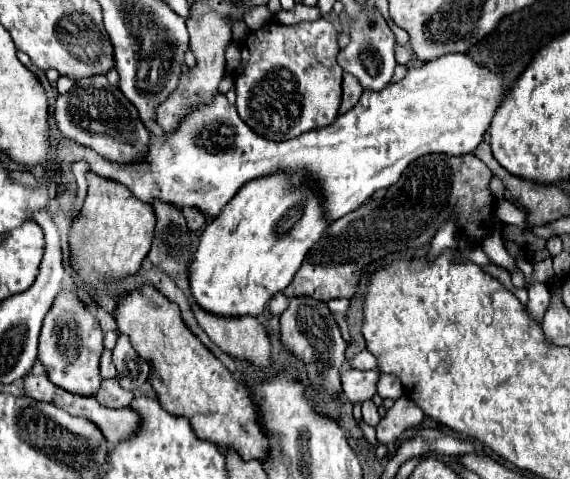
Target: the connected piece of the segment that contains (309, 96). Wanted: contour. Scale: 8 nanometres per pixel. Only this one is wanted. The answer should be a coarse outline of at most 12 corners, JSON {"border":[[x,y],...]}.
{"border":[[338,30],[250,32],[236,110],[278,142],[332,124]]}

